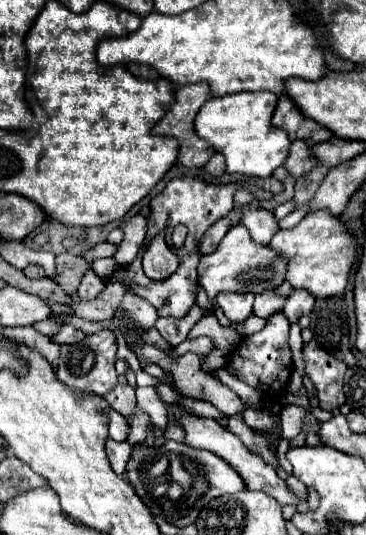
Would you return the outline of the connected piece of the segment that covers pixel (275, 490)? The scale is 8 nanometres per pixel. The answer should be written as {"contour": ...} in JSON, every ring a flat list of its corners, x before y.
{"contour":[[169,405,169,417,175,417,177,421,181,421,183,429,185,429,185,443,193,445,197,449,209,449,211,453,217,453,219,457,225,457,245,479,247,489,251,491,263,491,271,497,275,497,281,505,297,505,297,497,289,491,287,483,283,479,279,479,279,475,275,473,275,467,269,465,261,455,251,453,245,443,241,439,237,439,231,431,223,429,219,423,215,423,213,419,203,419,203,417,195,417,195,415,185,415,183,409,179,409,177,405]]}

